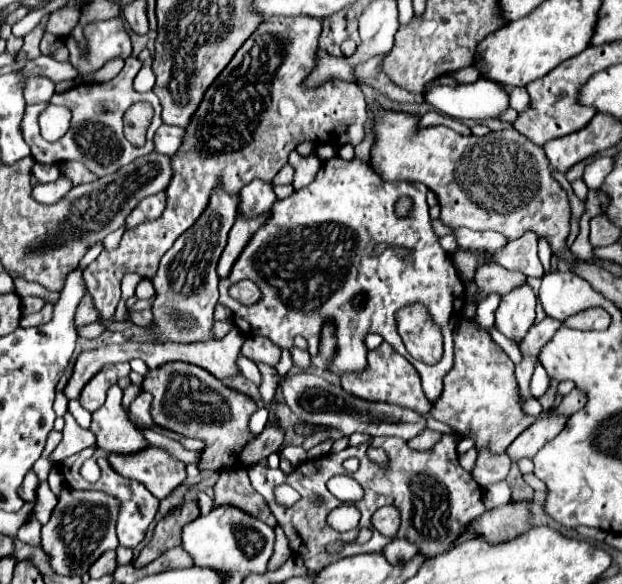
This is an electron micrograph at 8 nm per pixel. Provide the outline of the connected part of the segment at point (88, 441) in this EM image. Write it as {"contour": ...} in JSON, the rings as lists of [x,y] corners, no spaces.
{"contour":[[[65,413],[65,429],[63,439],[49,457],[49,461],[55,465],[57,461],[63,461],[69,455],[75,455],[87,447],[95,449],[95,457],[105,457],[105,453],[95,445],[95,435],[89,429],[83,429],[77,425],[77,421],[71,417],[71,413]]]}

